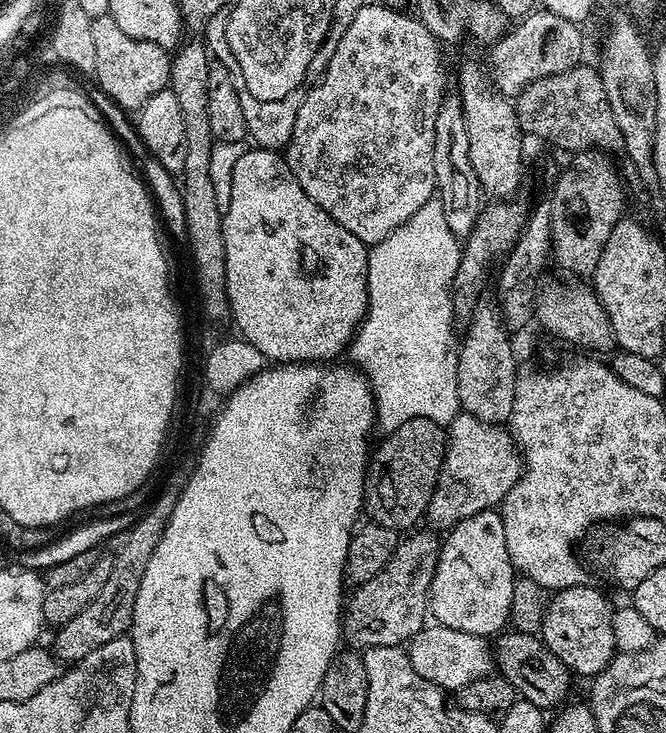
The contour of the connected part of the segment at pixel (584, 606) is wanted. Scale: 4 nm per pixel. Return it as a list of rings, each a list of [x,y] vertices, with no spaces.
[[[582,583],[559,589],[553,595],[556,597],[547,601],[538,635],[569,672],[577,677],[595,678],[617,655],[618,649],[612,633],[613,605],[608,605],[607,598],[598,589],[588,587]]]

